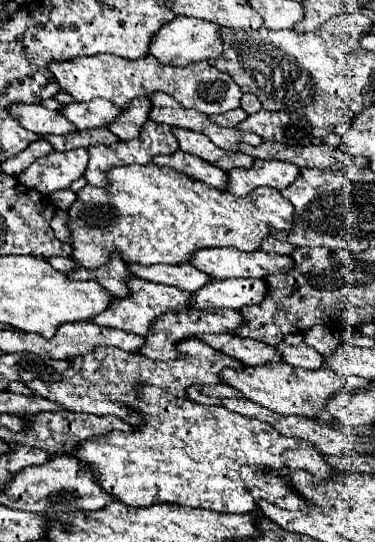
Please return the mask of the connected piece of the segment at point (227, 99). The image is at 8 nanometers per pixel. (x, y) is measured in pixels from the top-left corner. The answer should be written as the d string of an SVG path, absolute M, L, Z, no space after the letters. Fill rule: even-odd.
M99 54L99 56L79 56L67 62L51 62L49 72L55 76L59 86L65 92L69 92L77 102L105 98L123 110L129 108L131 100L135 98L165 92L173 96L177 102L181 102L181 106L213 116L239 108L243 96L241 88L233 82L233 78L227 72L221 72L207 62L195 62L185 68L179 68L179 66L165 66L157 62L157 58L153 56L145 56L139 60L125 60L119 56Z

